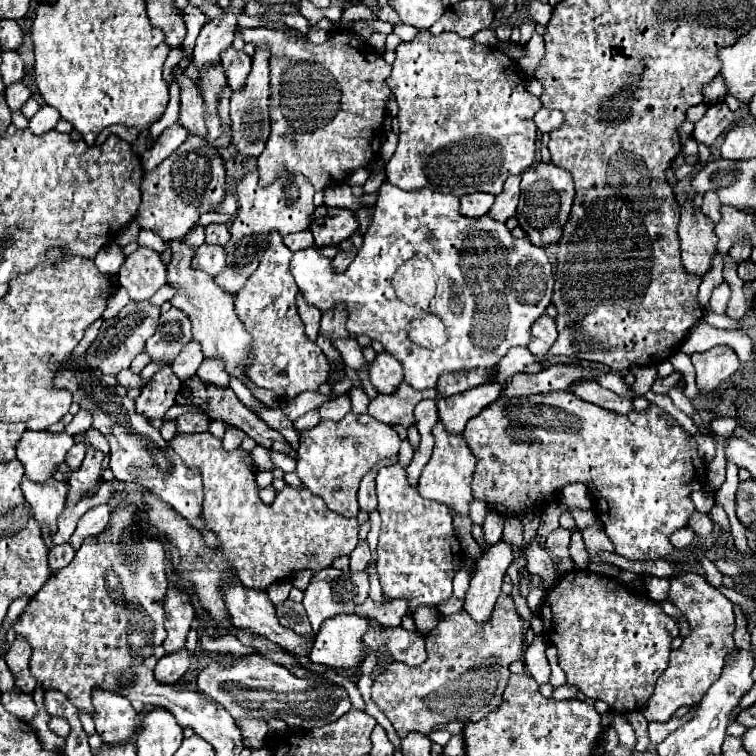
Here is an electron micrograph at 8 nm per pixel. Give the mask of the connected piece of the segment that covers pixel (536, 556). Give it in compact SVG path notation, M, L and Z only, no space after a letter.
M538 536L532 538L532 542L526 546L524 554L526 554L526 570L528 570L530 574L542 576L542 578L544 578L544 586L550 588L550 586L556 582L558 576L554 574L554 562L552 562L548 550L540 546Z

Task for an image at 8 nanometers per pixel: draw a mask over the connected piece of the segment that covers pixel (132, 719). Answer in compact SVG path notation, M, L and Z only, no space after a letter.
M96 690L92 694L92 704L94 704L96 732L100 730L100 736L106 744L128 742L138 730L140 716L132 708L128 698Z

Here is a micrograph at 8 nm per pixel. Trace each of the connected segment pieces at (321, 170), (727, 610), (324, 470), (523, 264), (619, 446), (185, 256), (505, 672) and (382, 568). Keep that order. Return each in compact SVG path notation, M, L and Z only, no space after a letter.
M236 28L234 34L242 34L246 44L254 48L270 50L270 124L272 132L264 152L258 158L260 188L268 188L282 172L306 176L316 192L324 192L328 186L344 182L358 166L370 164L384 140L386 104L390 98L386 78L390 76L390 64L360 36L348 30L332 30L324 44L312 44L302 32L290 30L290 34L274 28Z
M686 572L678 578L670 580L670 602L684 612L690 634L684 638L678 650L670 652L670 666L662 672L656 682L654 694L650 696L644 716L648 722L668 722L672 714L680 706L694 706L702 700L700 692L708 692L708 688L720 678L724 656L734 648L732 632L734 632L734 612L732 602L714 586L706 582L706 578Z
M348 412L340 422L320 420L318 426L300 432L296 474L312 494L326 502L332 512L344 518L356 518L360 510L356 504L356 492L362 476L370 472L380 460L396 456L398 450L400 436L396 430L368 414Z
M384 182L378 190L374 218L364 234L362 248L344 272L336 272L332 260L322 256L316 246L298 250L290 260L290 272L304 300L320 312L344 306L348 312L346 330L352 336L364 334L378 340L402 364L404 382L416 390L436 388L444 372L492 368L512 346L528 346L532 324L552 302L554 276L546 252L532 246L526 238L514 238L502 222L490 216L462 216L458 206L460 202L452 194L432 190L408 192Z
M548 392L548 394L536 394L536 396L526 396L520 400L496 400L494 404L490 404L488 408L484 408L484 412L476 414L474 418L468 420L464 434L468 448L472 450L472 454L478 460L476 466L476 476L472 480L472 496L476 500L482 500L488 504L490 510L502 514L502 516L520 516L526 510L544 510L544 506L548 506L550 502L558 502L560 500L560 492L564 486L568 484L584 484L592 496L592 512L598 516L598 520L604 526L606 536L610 538L610 542L614 544L614 552L618 556L624 556L628 560L662 560L666 558L674 546L670 542L670 536L684 528L688 524L688 518L696 512L694 502L692 502L692 492L696 490L704 490L704 482L706 482L706 464L704 460L698 456L698 442L692 434L688 434L674 416L670 416L664 408L650 404L646 410L634 410L628 414L618 414L618 412L610 412L606 408L588 404L584 400L580 400L578 396L574 396L572 392Z
M172 240L172 262L168 264L168 282L178 286L178 294L170 300L174 308L182 310L192 322L192 340L202 346L204 358L222 358L230 378L248 384L246 370L252 364L252 336L234 312L232 296L218 288L206 272L194 270L190 266L194 246L182 244L182 240Z
M500 594L492 622L476 626L462 610L460 614L442 618L428 634L428 658L420 666L390 662L374 676L372 700L392 722L400 738L410 732L430 734L432 726L444 722L476 722L492 708L500 706L500 696L510 676L510 662L522 658L524 630L512 596Z
M394 462L390 466L378 468L376 476L376 490L378 490L378 512L382 516L382 530L378 542L378 578L382 584L384 600L406 600L408 614L414 614L418 606L438 606L452 596L452 576L458 570L458 540L454 538L452 516L448 508L440 502L424 500L416 488L408 482L406 466L402 462Z

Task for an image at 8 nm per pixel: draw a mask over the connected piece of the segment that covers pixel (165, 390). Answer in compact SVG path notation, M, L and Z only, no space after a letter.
M170 366L160 368L136 398L136 412L140 412L140 416L144 416L146 420L162 418L166 410L174 406L178 388L180 380L172 372L172 368Z

